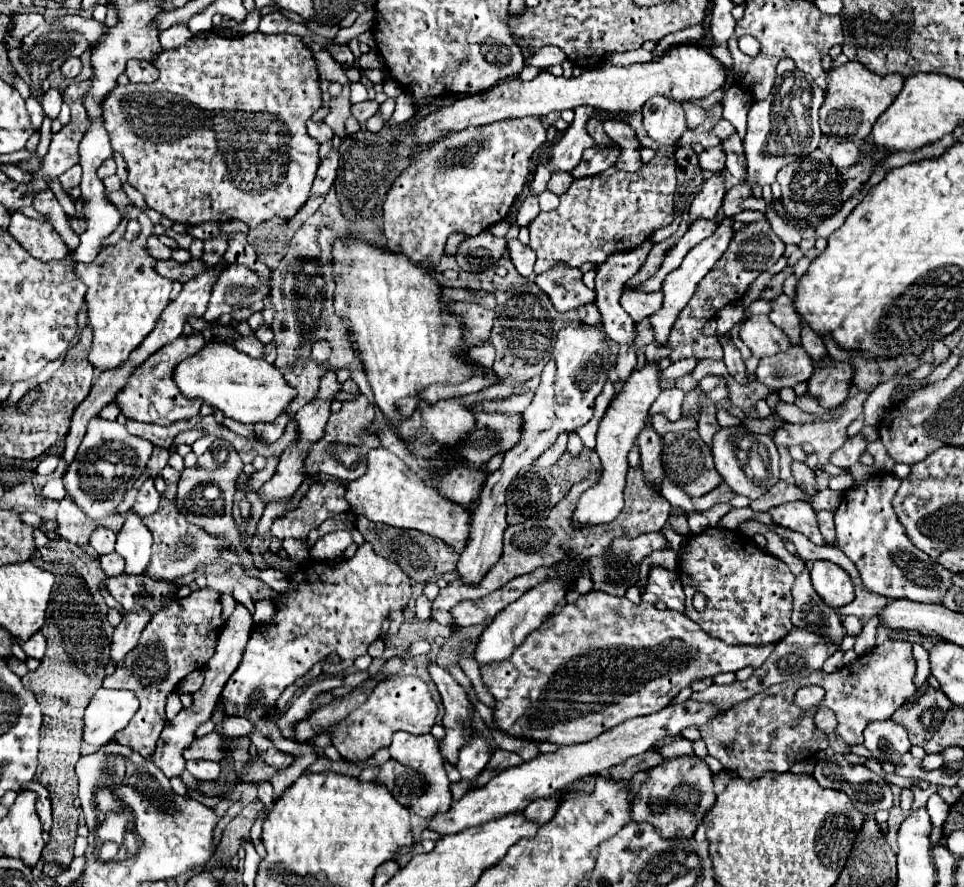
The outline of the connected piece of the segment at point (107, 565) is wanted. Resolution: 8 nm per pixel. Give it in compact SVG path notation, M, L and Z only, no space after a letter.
M117 552L101 556L101 566L103 566L105 574L109 574L109 577L119 576L125 570L125 562L123 562L123 558L119 558Z

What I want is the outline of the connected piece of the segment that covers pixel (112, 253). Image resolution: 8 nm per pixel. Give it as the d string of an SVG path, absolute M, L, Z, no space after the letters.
M127 240L115 246L105 246L101 254L89 262L77 266L77 276L87 284L85 304L89 326L93 328L93 346L89 350L89 362L99 370L117 368L129 358L129 354L147 338L155 328L163 308L169 304L173 280L157 274L157 260L147 248L139 252L131 250Z

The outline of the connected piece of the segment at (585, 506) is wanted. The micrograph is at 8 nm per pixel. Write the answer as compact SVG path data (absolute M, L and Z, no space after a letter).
M647 362L641 370L635 370L631 378L623 384L619 394L613 398L607 414L599 422L597 430L597 454L601 458L601 480L585 490L577 502L575 520L573 524L605 524L611 522L621 510L623 510L623 488L625 488L625 474L627 474L627 454L631 446L635 444L635 438L639 430L643 428L645 416L651 408L651 404L659 396L659 380L657 380L659 368L655 362Z

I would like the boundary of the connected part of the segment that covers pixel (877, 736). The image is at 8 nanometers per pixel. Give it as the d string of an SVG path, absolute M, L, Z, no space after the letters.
M891 720L871 722L865 730L863 746L877 758L877 762L899 764L901 756L911 750L907 730Z

